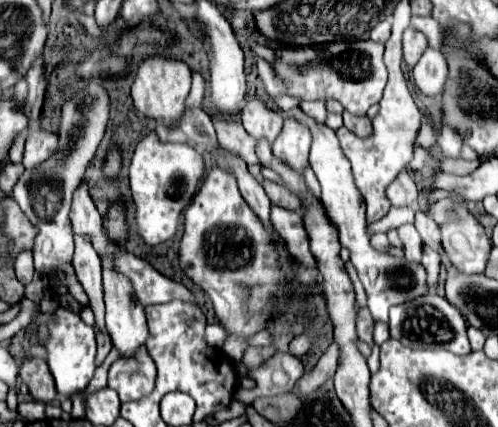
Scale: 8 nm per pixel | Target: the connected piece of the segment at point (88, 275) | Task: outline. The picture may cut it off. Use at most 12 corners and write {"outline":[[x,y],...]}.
{"outline":[[89,235],[75,237],[73,269],[95,315],[105,327],[101,261]]}

